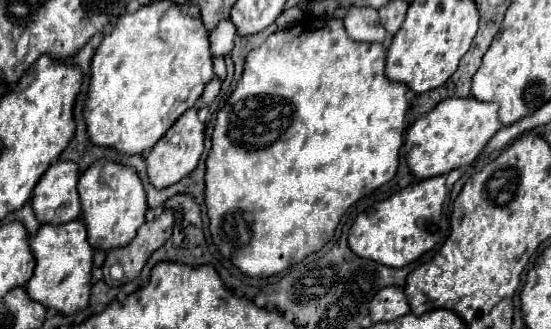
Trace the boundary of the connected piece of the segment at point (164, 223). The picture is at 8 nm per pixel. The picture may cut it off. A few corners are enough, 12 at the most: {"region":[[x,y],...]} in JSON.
{"region":[[173,209],[145,221],[137,237],[105,259],[105,281],[113,263],[123,265],[123,281],[139,277],[149,255],[173,231]]}

